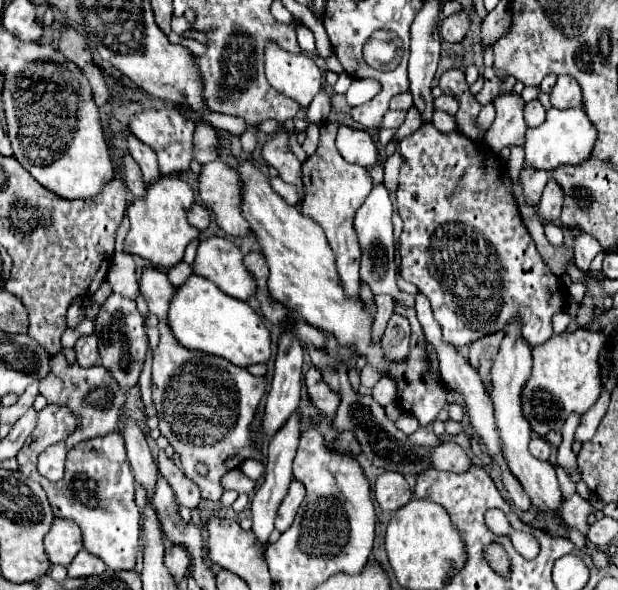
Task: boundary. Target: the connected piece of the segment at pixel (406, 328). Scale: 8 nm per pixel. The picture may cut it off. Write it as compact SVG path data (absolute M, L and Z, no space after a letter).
M394 313L382 335L382 351L386 361L404 363L410 351L410 323L404 315Z

